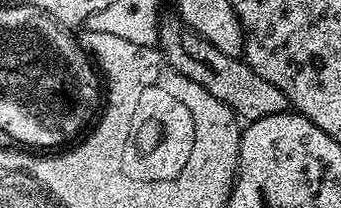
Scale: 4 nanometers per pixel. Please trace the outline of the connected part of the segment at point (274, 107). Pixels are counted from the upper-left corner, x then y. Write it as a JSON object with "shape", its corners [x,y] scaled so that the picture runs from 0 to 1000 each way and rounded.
{"shape":[[[519,77],[484,82],[463,111],[463,236],[499,332],[516,337],[531,365],[566,385],[566,404],[589,404],[601,442],[636,462],[636,481],[657,490],[689,543],[692,567],[716,591],[751,587],[777,558],[812,558],[827,529],[845,524],[842,466],[789,385],[754,365],[742,327],[727,317],[713,279],[660,269],[660,250],[625,231],[613,192],[601,192],[578,154],[548,135],[548,120]]]}

